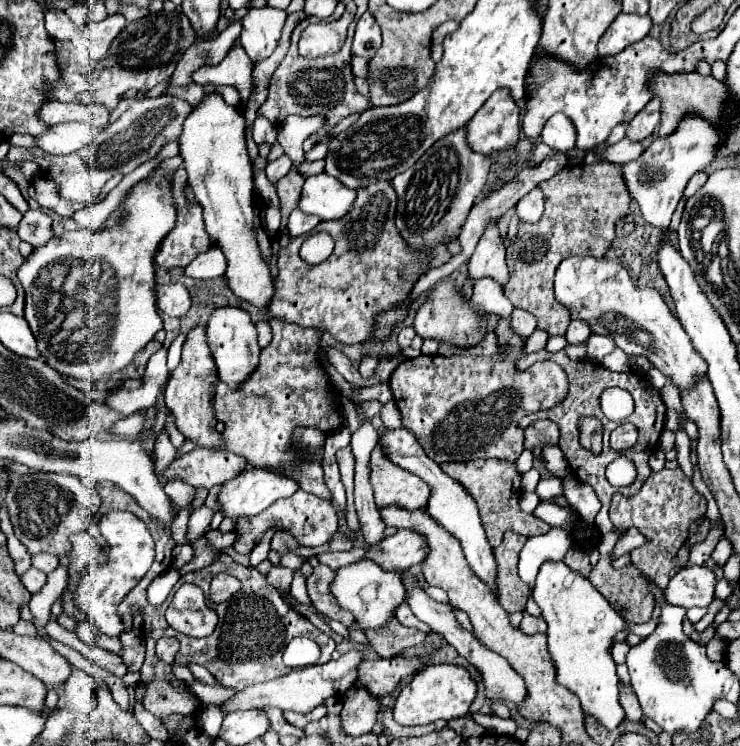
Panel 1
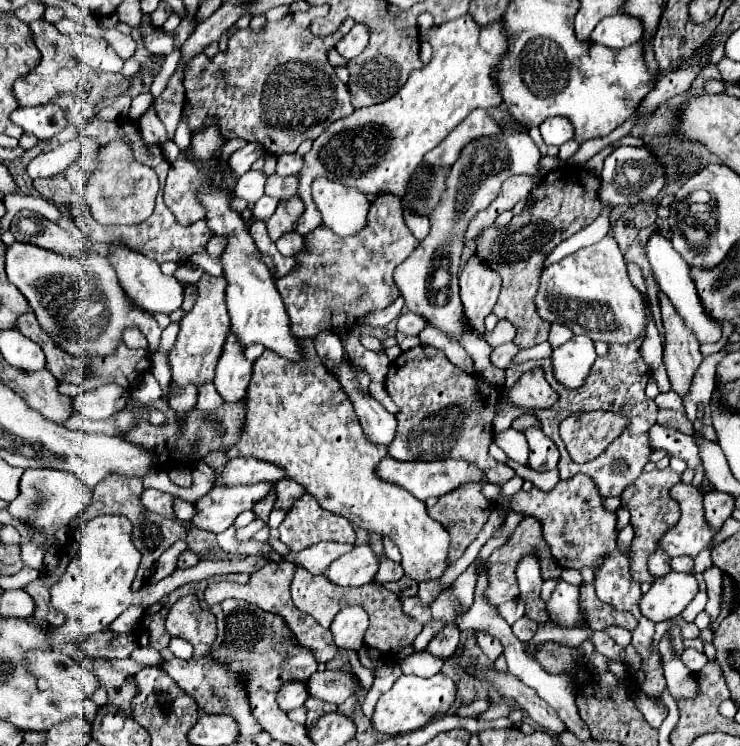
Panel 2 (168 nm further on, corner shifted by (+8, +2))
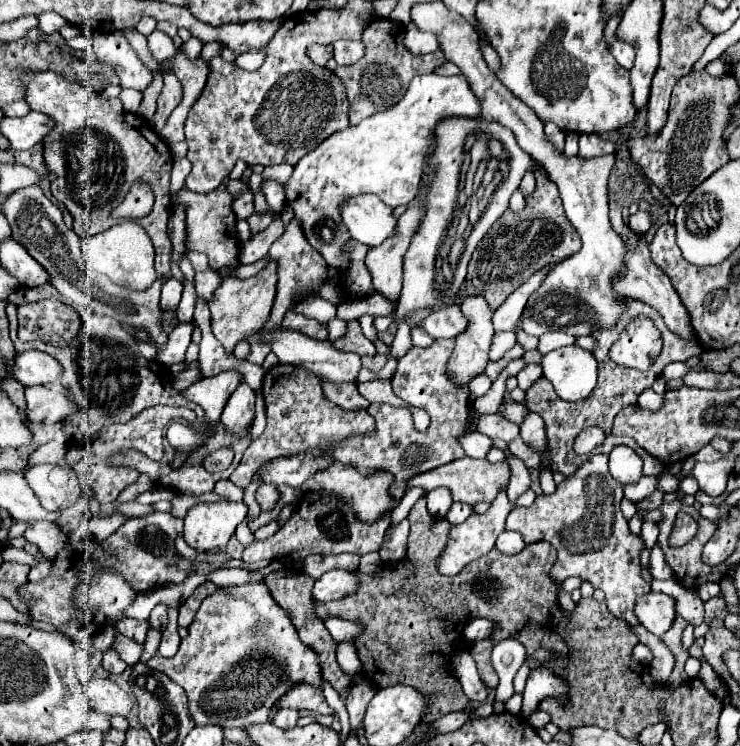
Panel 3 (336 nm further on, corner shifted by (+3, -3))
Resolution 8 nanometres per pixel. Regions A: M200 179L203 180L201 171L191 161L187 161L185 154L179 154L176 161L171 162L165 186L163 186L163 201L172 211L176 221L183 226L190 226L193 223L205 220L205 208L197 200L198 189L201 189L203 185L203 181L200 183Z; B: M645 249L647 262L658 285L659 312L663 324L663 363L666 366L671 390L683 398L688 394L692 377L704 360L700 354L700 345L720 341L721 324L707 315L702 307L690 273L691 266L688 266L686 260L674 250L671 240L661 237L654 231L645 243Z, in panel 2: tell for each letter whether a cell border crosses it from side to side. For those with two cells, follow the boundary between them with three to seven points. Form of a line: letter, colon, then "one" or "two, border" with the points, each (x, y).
A: one
B: two, border (658, 286), (684, 323), (701, 343)

